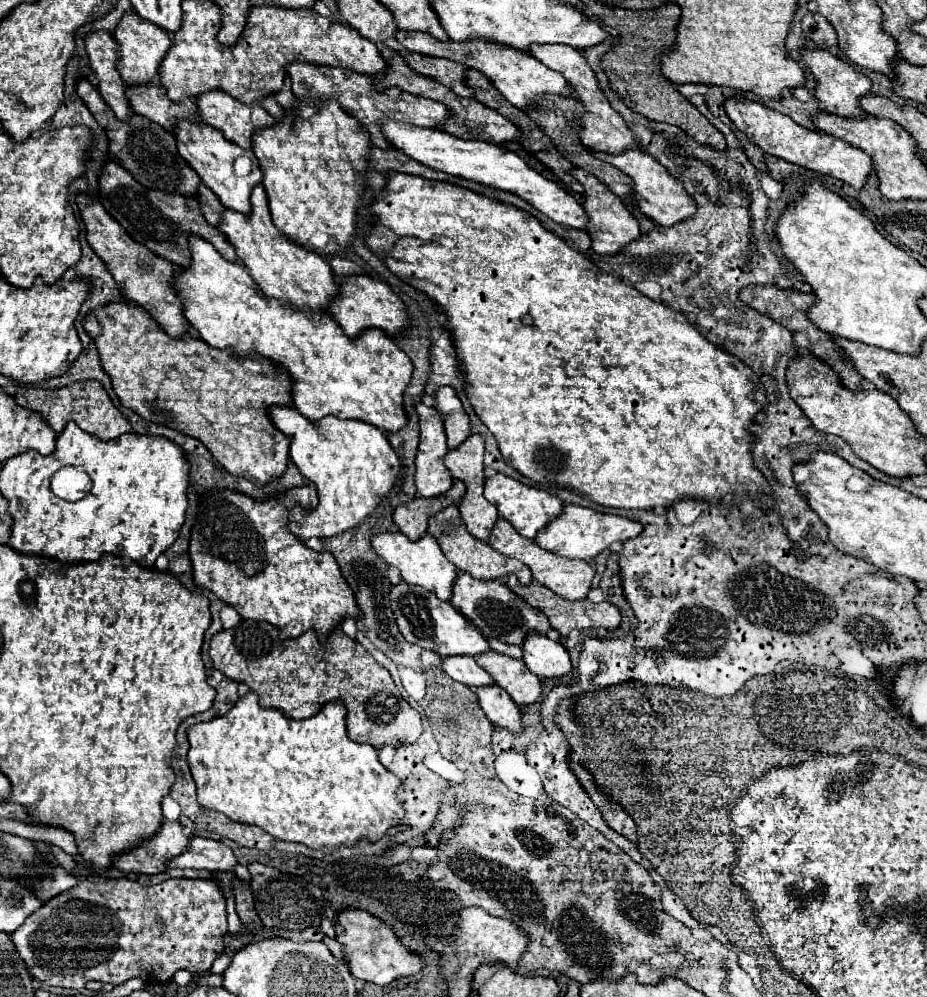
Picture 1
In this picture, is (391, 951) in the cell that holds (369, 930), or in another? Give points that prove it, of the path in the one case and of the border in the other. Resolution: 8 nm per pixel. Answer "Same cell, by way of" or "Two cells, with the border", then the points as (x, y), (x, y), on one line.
Same cell, by way of (376, 943)

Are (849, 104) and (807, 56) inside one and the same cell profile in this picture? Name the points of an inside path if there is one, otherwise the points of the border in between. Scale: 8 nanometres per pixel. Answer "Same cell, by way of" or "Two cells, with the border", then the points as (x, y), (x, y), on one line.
Same cell, by way of (848, 101)

